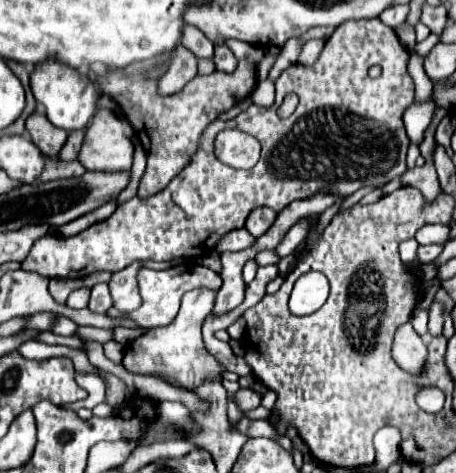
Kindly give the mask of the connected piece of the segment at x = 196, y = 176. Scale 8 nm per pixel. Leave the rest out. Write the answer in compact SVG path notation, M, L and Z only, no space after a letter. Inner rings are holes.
M377 18L345 22L339 26L313 66L293 64L275 80L275 102L269 108L261 108L251 104L245 112L235 116L233 120L215 120L211 122L199 140L197 154L191 164L175 176L165 190L151 198L133 196L129 202L119 206L107 220L89 226L87 230L71 236L59 238L57 234L43 236L35 242L29 256L23 260L23 270L33 270L43 274L45 278L83 278L93 272L117 272L129 266L135 260L155 260L155 262L171 262L177 258L191 258L199 254L211 254L227 232L243 228L245 218L251 210L267 206L275 212L281 212L295 200L311 198L317 192L327 192L335 196L349 196L363 186L385 184L397 176L401 176L405 166L405 156L409 148L409 138L403 126L403 112L413 104L413 80L407 72L409 50L405 50L393 32L393 28L383 26ZM371 64L383 66L383 74L373 80L367 76ZM289 92L299 94L297 110L281 120L277 116L277 108L283 102L283 96ZM225 128L237 128L254 137L263 146L259 162L251 170L235 170L221 164L213 156L213 140L217 132Z

